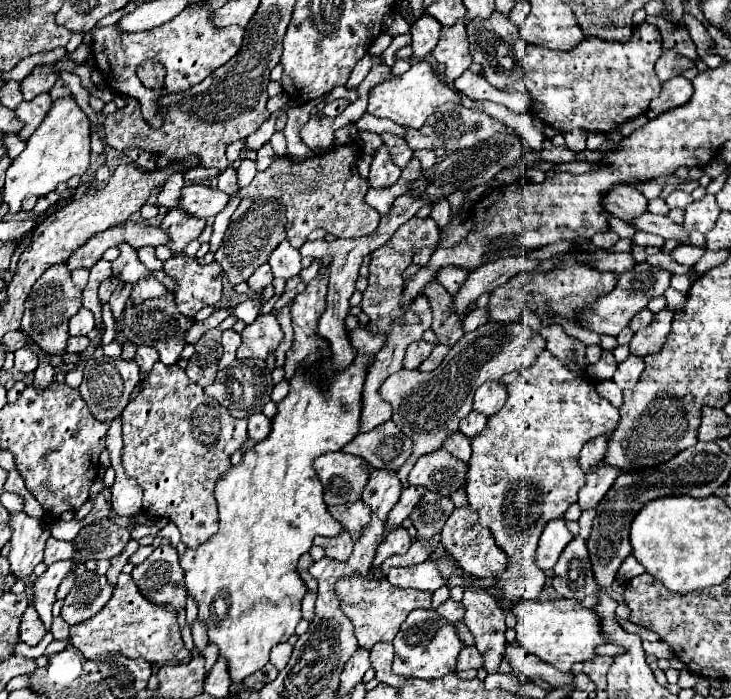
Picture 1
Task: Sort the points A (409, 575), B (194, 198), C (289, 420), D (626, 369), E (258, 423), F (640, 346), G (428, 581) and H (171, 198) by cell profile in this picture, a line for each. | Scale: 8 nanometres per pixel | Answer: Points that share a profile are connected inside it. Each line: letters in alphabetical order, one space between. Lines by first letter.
A G
B
C
D
E
F
H

